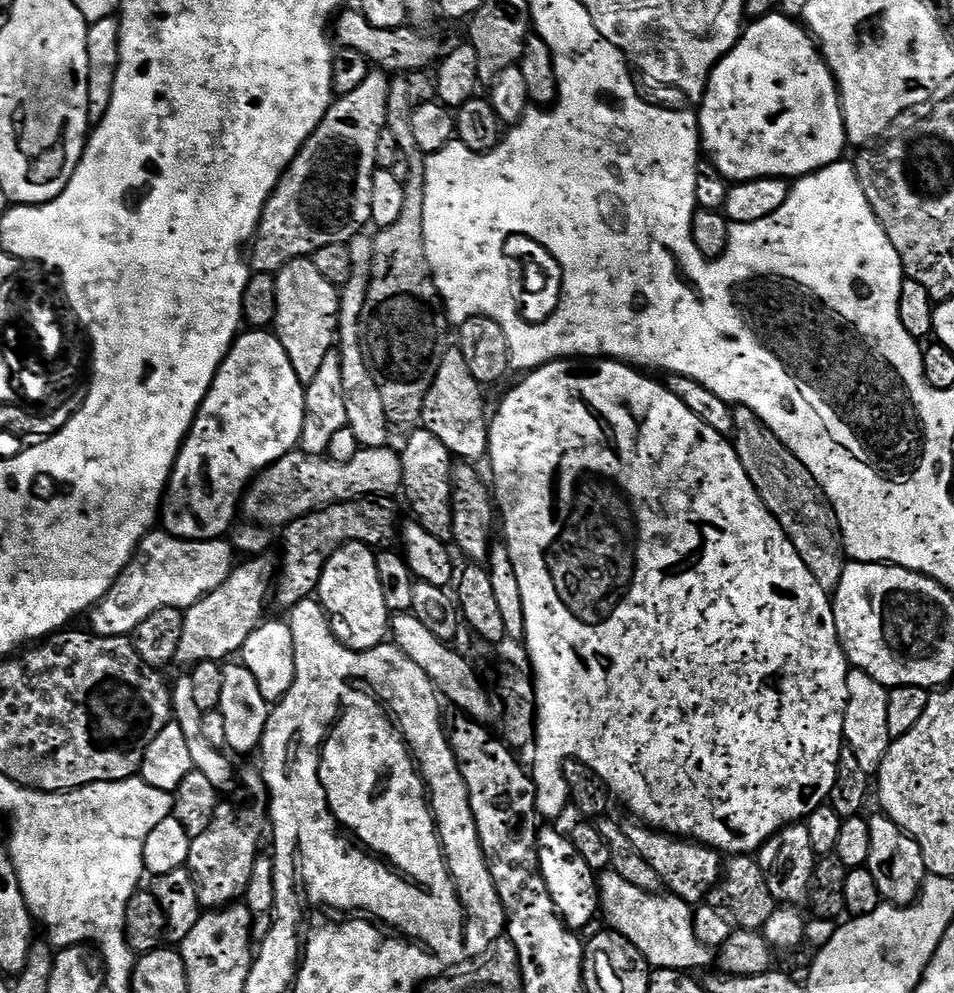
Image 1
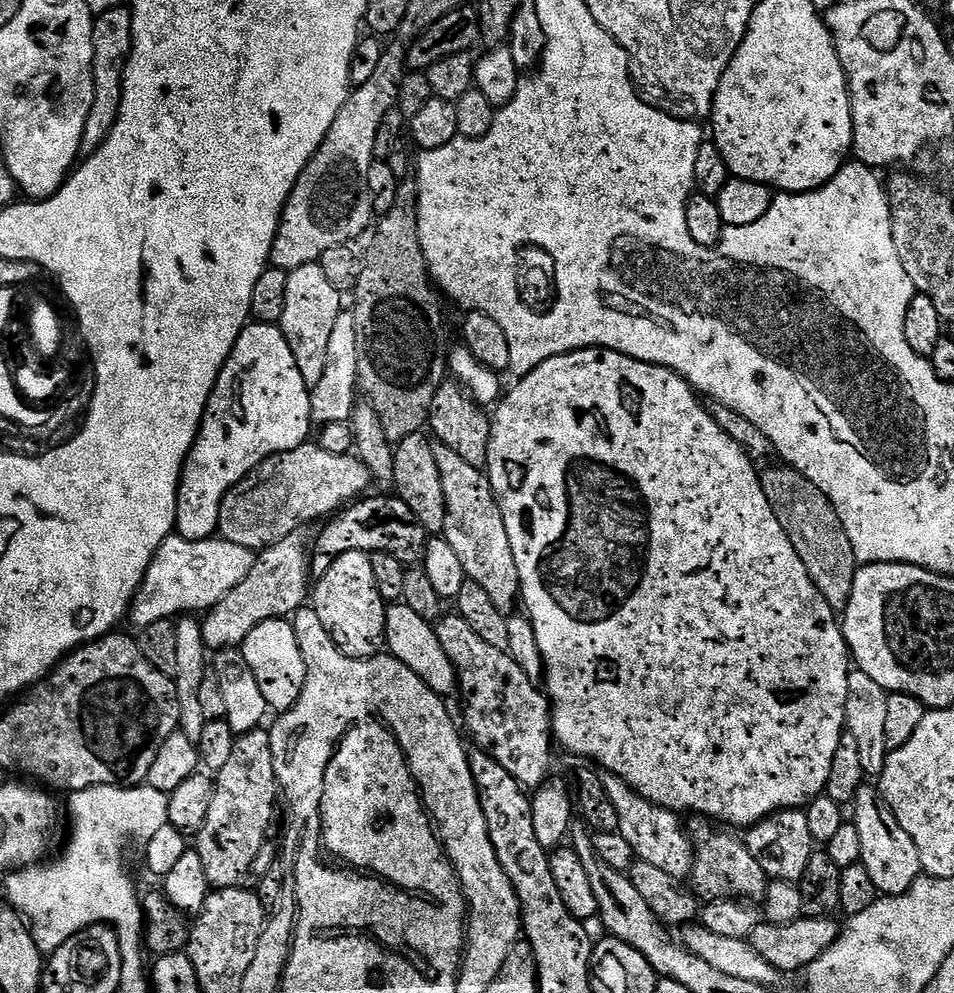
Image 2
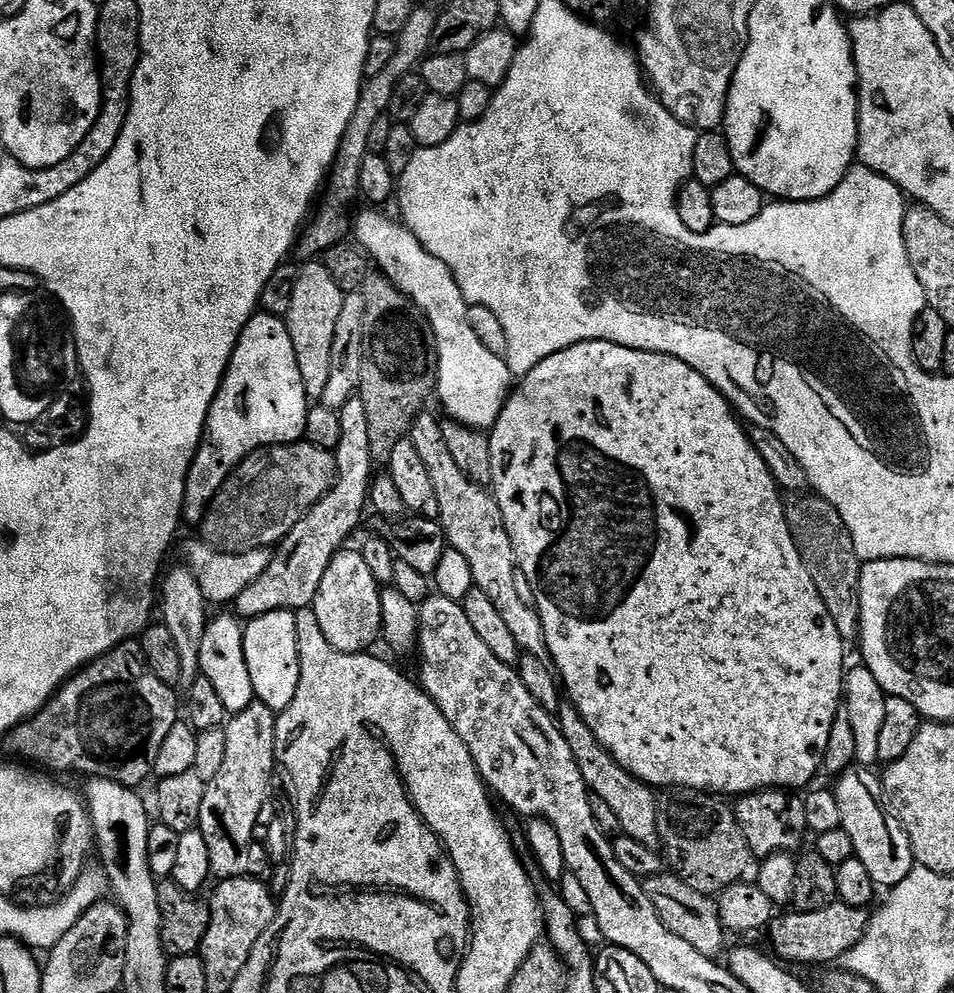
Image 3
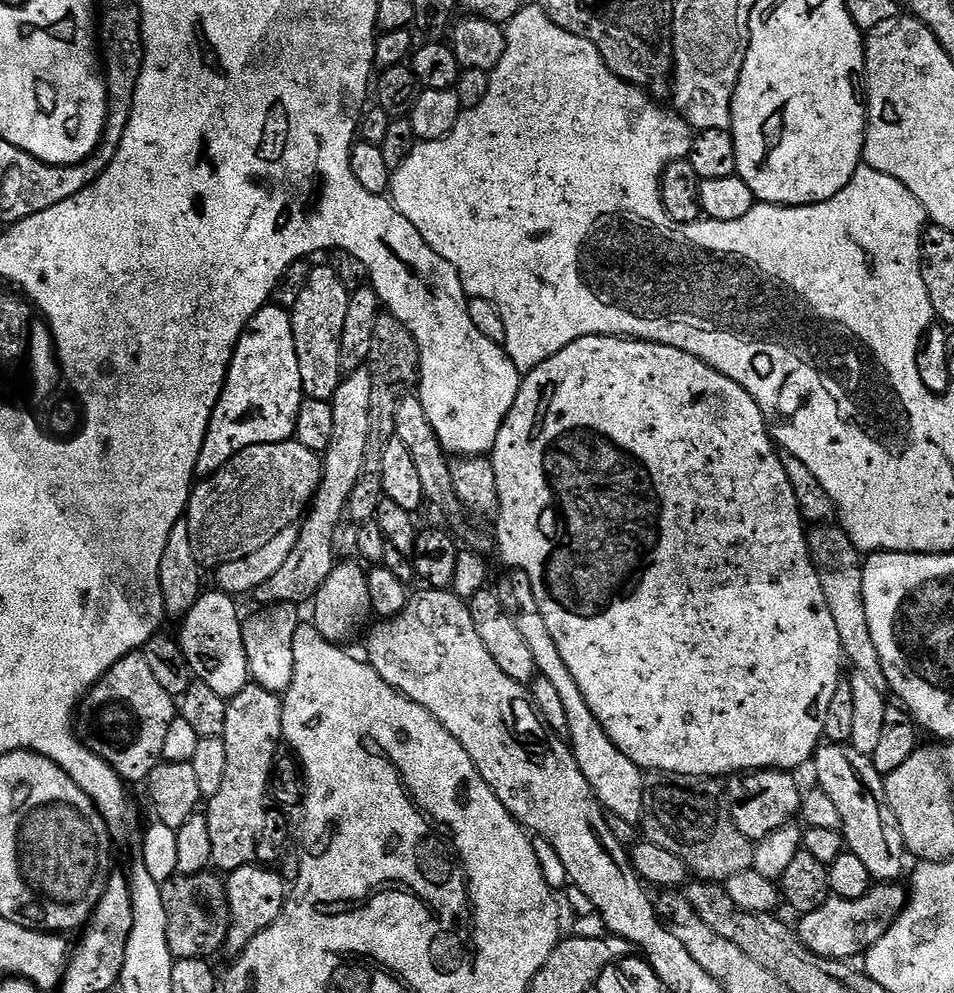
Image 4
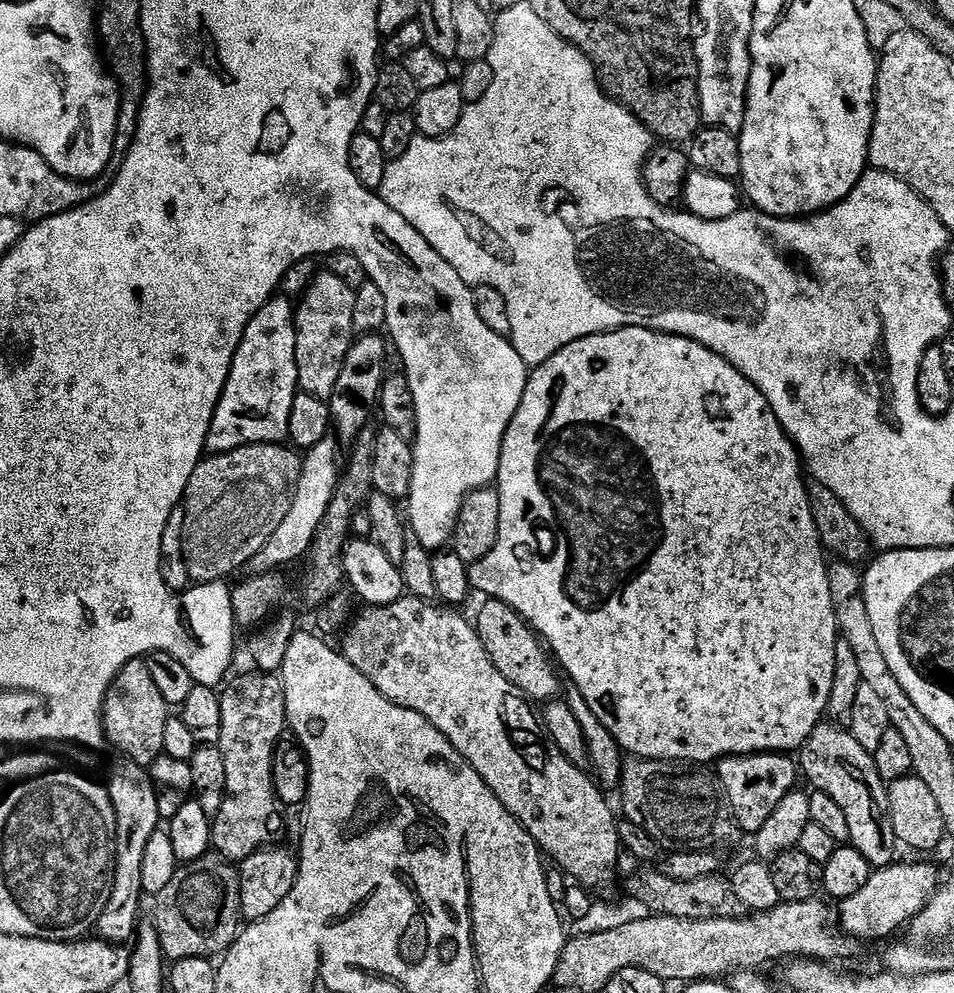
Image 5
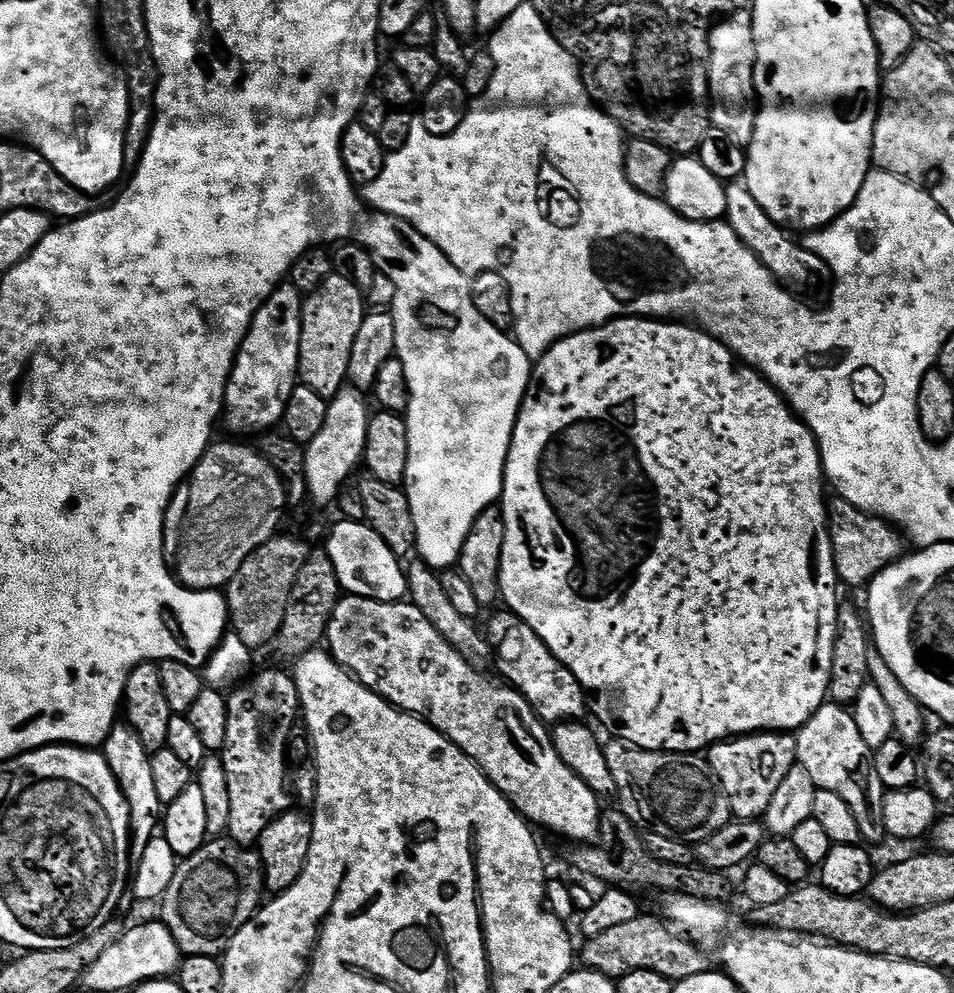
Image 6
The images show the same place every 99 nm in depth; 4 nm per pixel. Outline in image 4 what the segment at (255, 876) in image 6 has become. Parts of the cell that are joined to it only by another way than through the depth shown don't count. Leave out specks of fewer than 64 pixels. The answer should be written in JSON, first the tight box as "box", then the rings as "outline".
{"box":[160,870,232,960],"outline":[[[208,870],[189,876],[177,874],[160,885],[162,902],[166,906],[168,941],[176,960],[212,958],[216,951],[219,953],[224,947],[232,921],[228,909],[228,890],[219,875],[211,874],[216,875]]]}

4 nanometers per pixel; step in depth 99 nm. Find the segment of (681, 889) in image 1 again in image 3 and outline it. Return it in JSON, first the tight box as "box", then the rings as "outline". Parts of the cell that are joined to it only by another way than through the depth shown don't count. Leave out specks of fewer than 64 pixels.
{"box":[558,702,660,848],"outline":[[[564,702],[560,705],[558,713],[558,723],[562,738],[566,738],[566,746],[570,746],[570,754],[578,762],[578,770],[590,789],[591,795],[602,798],[610,805],[610,810],[614,810],[614,815],[618,817],[620,831],[625,836],[636,839],[646,846],[656,848],[660,844],[660,835],[656,832],[656,805],[657,797],[653,789],[642,783],[638,778],[631,776],[624,767],[594,738],[590,726],[578,714],[578,710],[571,702]]]}

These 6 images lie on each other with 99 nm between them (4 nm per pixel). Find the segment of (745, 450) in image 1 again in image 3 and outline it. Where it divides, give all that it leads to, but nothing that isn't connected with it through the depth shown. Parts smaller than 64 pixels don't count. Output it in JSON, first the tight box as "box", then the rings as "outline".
{"box":[784,490,862,642],"outline":[[[805,490],[784,496],[784,513],[788,523],[788,535],[794,538],[798,546],[798,554],[814,582],[818,586],[818,594],[822,602],[826,602],[826,610],[830,610],[830,618],[834,618],[834,626],[838,626],[838,634],[846,642],[856,642],[860,638],[860,569],[862,562],[854,550],[854,538],[850,538],[850,530],[846,530],[846,522],[822,497]]]}

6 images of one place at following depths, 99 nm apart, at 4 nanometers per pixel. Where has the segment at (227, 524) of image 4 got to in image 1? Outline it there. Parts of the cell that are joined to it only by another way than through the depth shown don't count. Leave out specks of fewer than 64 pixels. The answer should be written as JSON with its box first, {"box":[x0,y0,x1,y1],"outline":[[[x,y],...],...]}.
{"box":[242,447,403,530],"outline":[[[391,447],[361,448],[350,462],[307,456],[297,450],[287,452],[249,484],[242,501],[242,516],[243,519],[245,516],[245,521],[263,529],[272,530],[276,527],[277,530],[283,530],[290,522],[329,508],[332,504],[374,496],[392,496],[403,487],[400,454]]]}

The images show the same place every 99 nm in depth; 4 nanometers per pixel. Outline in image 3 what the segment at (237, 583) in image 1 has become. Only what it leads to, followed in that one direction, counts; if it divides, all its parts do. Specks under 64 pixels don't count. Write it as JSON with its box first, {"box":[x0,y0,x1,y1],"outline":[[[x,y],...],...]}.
{"box":[234,398,374,622],"outline":[[[353,398],[347,400],[338,411],[342,422],[342,438],[334,453],[336,481],[332,484],[332,490],[276,545],[266,571],[252,585],[246,586],[242,594],[238,594],[234,601],[234,612],[245,621],[249,622],[271,611],[311,608],[318,594],[318,585],[322,583],[322,574],[326,574],[326,566],[330,566],[337,552],[349,543],[348,535],[359,526],[364,508],[366,512],[369,507],[368,490],[374,461],[370,450],[370,421],[366,418],[366,406],[360,399]]]}

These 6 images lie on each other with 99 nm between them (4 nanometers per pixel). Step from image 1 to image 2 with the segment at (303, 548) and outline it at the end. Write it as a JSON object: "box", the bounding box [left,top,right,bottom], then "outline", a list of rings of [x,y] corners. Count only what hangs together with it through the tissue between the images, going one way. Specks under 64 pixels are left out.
{"box":[310,494,430,578],"outline":[[[395,494],[375,495],[357,499],[347,505],[339,515],[329,519],[323,525],[325,528],[314,536],[314,543],[310,548],[312,558],[310,572],[313,577],[318,578],[326,574],[326,570],[330,570],[336,557],[347,552],[394,554],[394,558],[398,558],[398,562],[406,566],[416,566],[423,561],[430,533],[418,522],[418,518],[414,518],[410,506],[406,506],[406,502],[402,502],[399,496]]]}

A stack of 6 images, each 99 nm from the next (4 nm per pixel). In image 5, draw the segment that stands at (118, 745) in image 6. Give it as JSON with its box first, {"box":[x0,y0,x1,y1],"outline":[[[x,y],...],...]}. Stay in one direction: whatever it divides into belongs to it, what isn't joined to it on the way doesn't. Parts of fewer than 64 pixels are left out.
{"box":[95,758,162,946],"outline":[[[116,758],[108,768],[106,787],[116,819],[116,873],[114,886],[110,890],[110,902],[106,902],[106,910],[102,910],[102,918],[98,918],[95,931],[99,939],[124,946],[135,937],[142,923],[140,896],[145,895],[142,861],[150,838],[161,831],[162,821],[158,814],[158,789],[152,780],[151,771],[145,765],[135,764],[127,758]]]}

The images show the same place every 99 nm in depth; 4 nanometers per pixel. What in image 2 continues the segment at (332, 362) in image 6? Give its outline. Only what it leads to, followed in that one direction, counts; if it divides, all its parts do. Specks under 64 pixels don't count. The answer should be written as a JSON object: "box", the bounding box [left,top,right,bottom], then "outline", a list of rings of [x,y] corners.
{"box":[279,263,342,390],"outline":[[[320,263],[298,266],[288,273],[286,310],[282,310],[279,326],[284,332],[286,342],[290,342],[290,350],[294,354],[294,362],[298,362],[302,382],[306,382],[310,390],[318,386],[322,373],[326,370],[326,345],[330,343],[331,330],[342,310],[340,300],[342,293],[334,290]]]}

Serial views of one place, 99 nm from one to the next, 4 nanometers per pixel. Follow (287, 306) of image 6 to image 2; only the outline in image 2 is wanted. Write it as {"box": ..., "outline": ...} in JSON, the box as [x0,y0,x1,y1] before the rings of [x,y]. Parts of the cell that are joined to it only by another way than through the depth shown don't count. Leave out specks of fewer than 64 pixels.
{"box":[175,322,314,540],"outline":[[[259,322],[249,323],[242,330],[242,334],[238,338],[238,342],[234,342],[234,350],[230,350],[230,358],[222,366],[222,370],[216,379],[214,390],[208,399],[208,405],[204,411],[204,417],[200,423],[200,428],[196,432],[196,441],[192,444],[192,448],[188,452],[188,456],[184,459],[184,469],[180,471],[180,485],[176,491],[176,527],[175,531],[182,538],[187,540],[211,540],[217,535],[220,526],[220,511],[222,510],[222,502],[226,498],[226,494],[236,484],[242,482],[242,478],[246,478],[246,474],[250,474],[250,470],[254,470],[266,457],[273,456],[279,452],[286,450],[294,450],[298,446],[309,443],[311,432],[314,432],[312,423],[312,415],[310,414],[310,389],[306,386],[306,382],[302,382],[302,374],[298,370],[298,362],[294,362],[294,354],[290,350],[290,342],[286,342],[284,332],[279,324],[262,324]]]}

